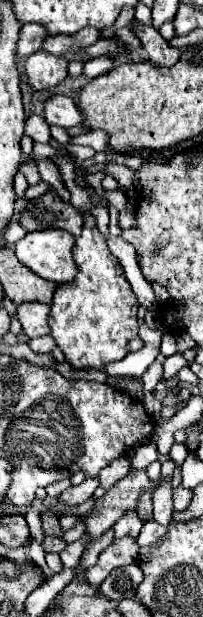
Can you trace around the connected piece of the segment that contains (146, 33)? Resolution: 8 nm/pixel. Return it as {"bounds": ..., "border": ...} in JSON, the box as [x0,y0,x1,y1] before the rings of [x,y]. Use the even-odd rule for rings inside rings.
{"bounds":[131,20,175,66],"border":[[[133,20],[131,30],[141,40],[141,44],[147,50],[151,62],[155,62],[157,66],[171,66],[171,62],[175,58],[175,52],[153,26],[145,26],[145,24],[139,24],[139,22]]]}

